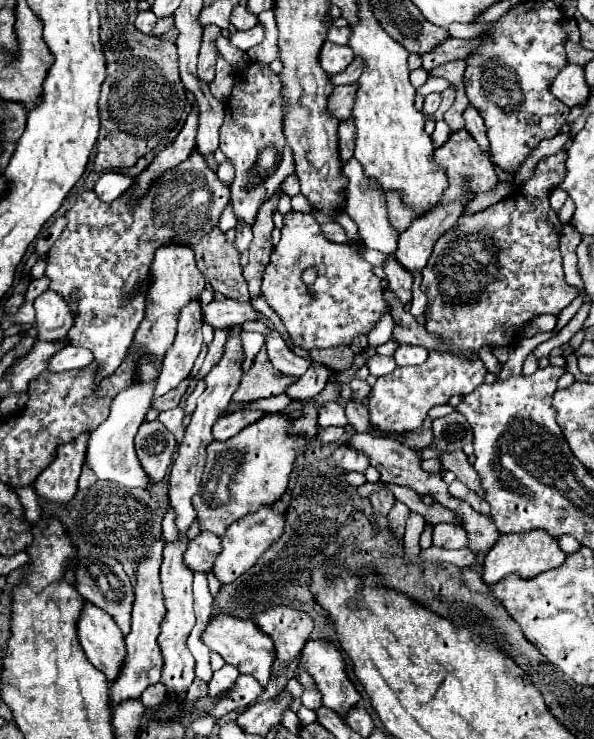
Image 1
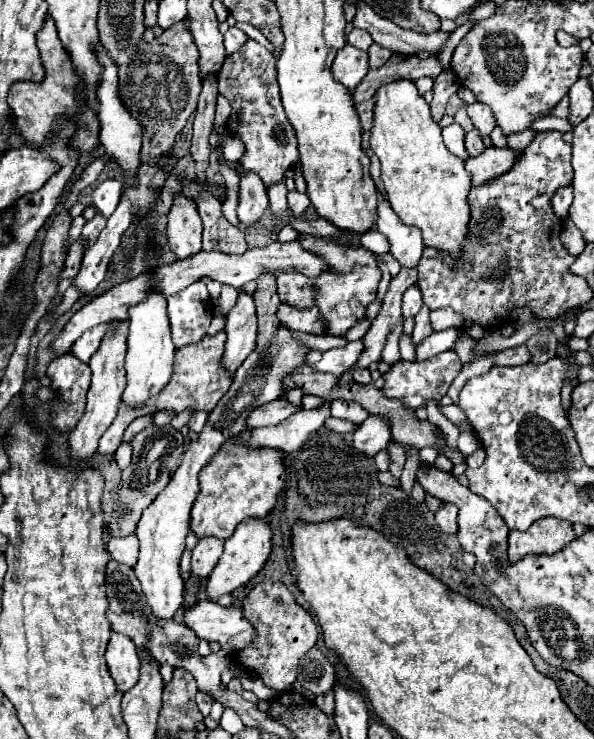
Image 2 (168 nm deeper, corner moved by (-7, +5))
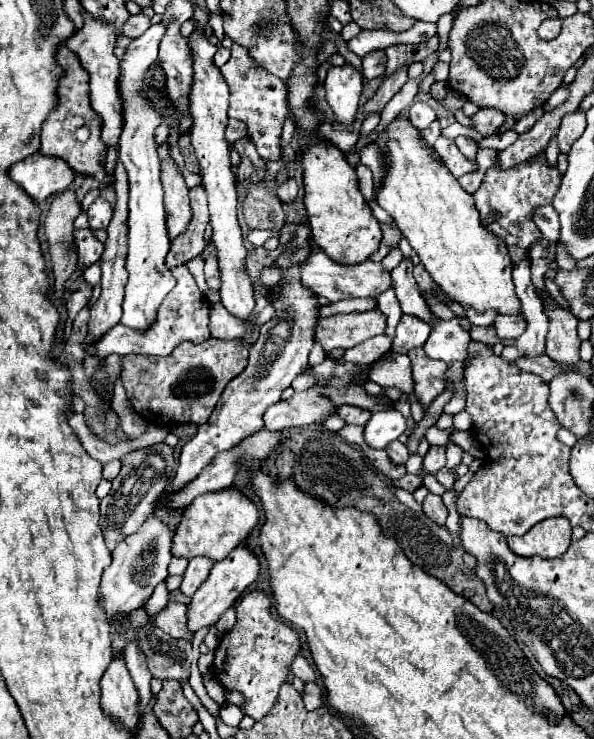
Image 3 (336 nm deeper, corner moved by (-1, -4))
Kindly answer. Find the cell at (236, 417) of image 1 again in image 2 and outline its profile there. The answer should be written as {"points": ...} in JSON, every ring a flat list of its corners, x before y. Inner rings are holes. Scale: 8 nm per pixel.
{"points":[[282,397,282,399,270,401,270,403,266,403,266,405,260,405,260,409,256,407,256,409,248,415,246,425,248,425,248,427,276,425,276,423,284,421,286,417,290,417,294,411,296,411,296,407,290,405,290,403]]}

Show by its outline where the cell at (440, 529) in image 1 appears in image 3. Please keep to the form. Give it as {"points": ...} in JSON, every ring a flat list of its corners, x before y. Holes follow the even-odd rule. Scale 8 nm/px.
{"points":[[428,494,428,496,424,498,422,506,424,506,424,512,426,512,426,516,428,516,430,520,434,520,434,522,440,524,440,526,444,526,446,516,448,516,448,510,446,510,446,506,444,506,444,502,442,502,440,496]]}

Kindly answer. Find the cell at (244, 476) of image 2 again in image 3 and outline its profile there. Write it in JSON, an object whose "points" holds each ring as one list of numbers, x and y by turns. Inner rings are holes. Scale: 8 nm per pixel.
{"points":[[220,490,220,492,208,492,204,496,198,496,190,508,184,510,182,520,174,534,172,544,172,556,178,558,196,558,206,556,214,562,224,560,258,524,258,510,256,506,238,490]]}

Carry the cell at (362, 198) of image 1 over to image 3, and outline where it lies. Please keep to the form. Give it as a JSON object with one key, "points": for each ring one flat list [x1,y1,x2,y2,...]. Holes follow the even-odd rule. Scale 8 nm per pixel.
{"points":[[404,258,402,264,392,270,394,292,396,292,396,298,398,298,404,314,416,316,422,322,430,324,434,320,434,314,428,310,428,306,420,294,420,288,412,276,412,268,414,268,414,264,408,258]]}

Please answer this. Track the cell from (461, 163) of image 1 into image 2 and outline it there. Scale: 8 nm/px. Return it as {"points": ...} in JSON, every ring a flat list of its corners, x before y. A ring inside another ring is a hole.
{"points":[[472,129,470,133,466,133,464,145,466,145,466,153,468,153,468,157,480,155,480,153,484,151,484,143,482,143,482,137,480,137,478,129]]}

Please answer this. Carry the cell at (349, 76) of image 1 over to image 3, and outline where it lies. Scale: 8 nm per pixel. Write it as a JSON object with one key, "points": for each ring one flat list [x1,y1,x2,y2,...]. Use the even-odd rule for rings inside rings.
{"points":[[374,50,370,54,366,54,362,58,362,66,364,66,364,76,368,80,374,80,374,78,380,78,386,70,386,54,384,50]]}

